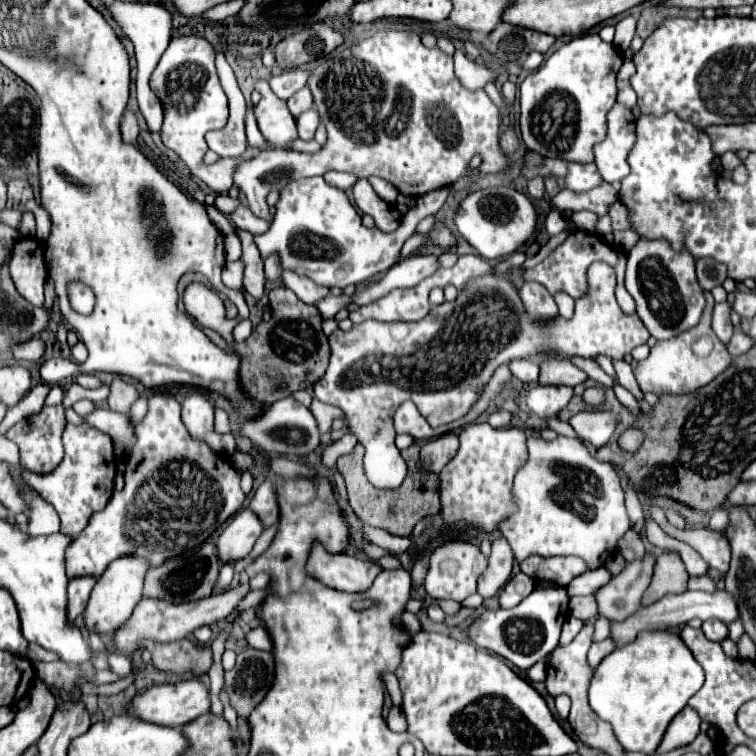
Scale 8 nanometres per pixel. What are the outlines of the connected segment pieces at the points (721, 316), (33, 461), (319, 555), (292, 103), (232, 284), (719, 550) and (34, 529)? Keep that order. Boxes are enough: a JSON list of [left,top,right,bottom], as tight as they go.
[[711,303,733,343],[5,405,67,473],[307,545,383,593],[287,87,313,117],[223,261,243,289],[665,527,731,573],[25,489,59,537]]

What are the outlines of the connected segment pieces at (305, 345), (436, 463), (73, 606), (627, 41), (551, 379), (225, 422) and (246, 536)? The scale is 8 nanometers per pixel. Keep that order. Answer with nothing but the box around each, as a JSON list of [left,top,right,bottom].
[[233,287,331,403],[421,433,459,473],[67,577,97,623],[613,17,637,51],[539,359,587,385],[215,407,231,433],[217,509,263,565]]

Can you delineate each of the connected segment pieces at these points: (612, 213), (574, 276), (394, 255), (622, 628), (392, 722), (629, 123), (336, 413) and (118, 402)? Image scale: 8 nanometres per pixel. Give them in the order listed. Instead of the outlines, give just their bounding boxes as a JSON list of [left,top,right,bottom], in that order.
[[609,201,631,231],[523,233,635,313],[253,177,453,289],[609,591,739,647],[387,707,407,733],[593,105,635,183],[311,399,343,433],[107,377,139,413]]

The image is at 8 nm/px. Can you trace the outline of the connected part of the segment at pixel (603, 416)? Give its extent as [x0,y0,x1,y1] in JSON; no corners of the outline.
[569,411,617,447]

